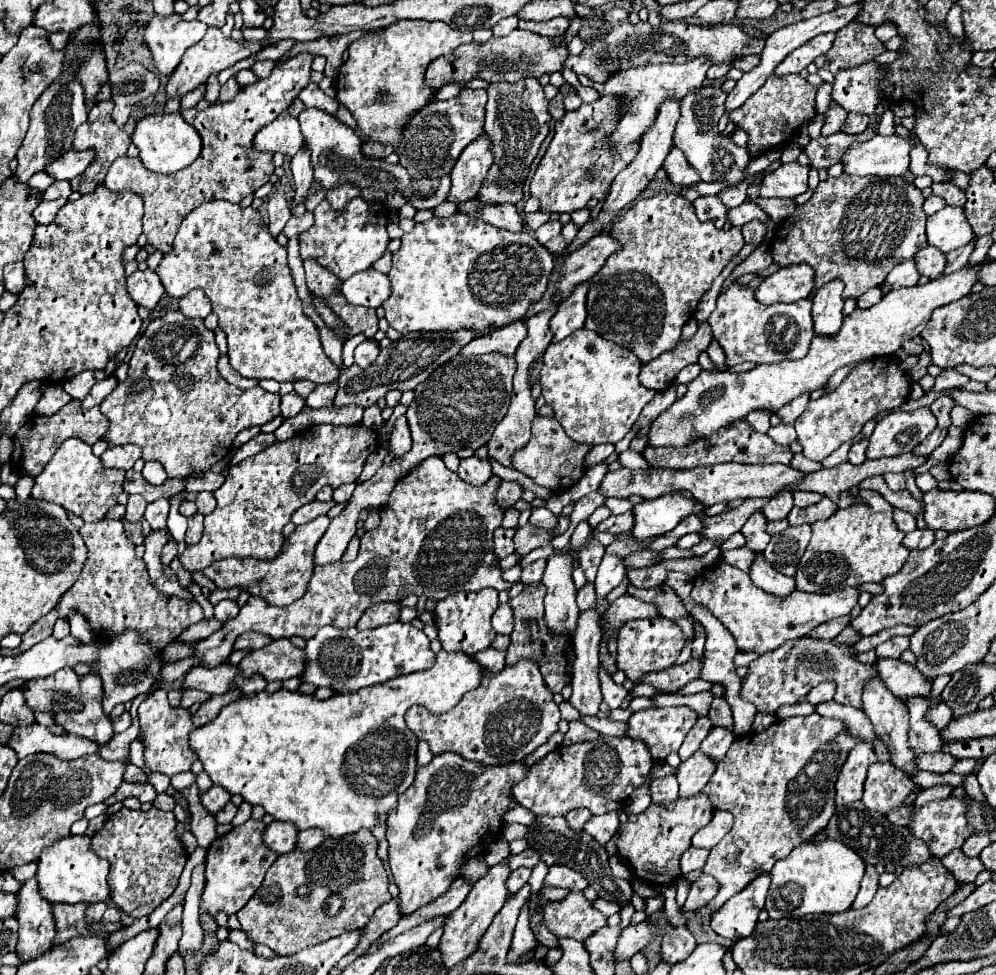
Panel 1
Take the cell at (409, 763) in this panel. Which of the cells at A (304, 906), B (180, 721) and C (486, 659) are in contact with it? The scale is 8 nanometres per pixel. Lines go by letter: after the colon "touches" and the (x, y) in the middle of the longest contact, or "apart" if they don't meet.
A: touches (351, 833)
B: touches (206, 723)
C: touches (477, 662)

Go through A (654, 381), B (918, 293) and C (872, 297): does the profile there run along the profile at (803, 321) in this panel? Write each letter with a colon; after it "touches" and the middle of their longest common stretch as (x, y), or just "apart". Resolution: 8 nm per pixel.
A: touches (710, 328)
B: touches (790, 360)
C: apart

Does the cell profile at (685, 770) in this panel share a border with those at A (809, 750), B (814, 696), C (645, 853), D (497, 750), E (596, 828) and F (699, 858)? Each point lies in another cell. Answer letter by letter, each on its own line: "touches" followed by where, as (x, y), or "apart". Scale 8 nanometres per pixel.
A: touches (710, 777)
B: apart
C: touches (689, 797)
D: apart
E: apart
F: apart

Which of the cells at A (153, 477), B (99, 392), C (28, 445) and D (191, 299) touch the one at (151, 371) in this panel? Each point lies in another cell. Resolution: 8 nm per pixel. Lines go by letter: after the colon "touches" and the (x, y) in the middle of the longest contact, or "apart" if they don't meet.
A: touches (161, 465)
B: touches (109, 394)
C: touches (106, 420)
D: touches (190, 317)

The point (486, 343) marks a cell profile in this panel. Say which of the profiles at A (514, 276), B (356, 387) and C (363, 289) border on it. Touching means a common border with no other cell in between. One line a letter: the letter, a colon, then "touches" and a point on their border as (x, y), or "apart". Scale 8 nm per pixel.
A: touches (502, 327)
B: touches (469, 342)
C: apart

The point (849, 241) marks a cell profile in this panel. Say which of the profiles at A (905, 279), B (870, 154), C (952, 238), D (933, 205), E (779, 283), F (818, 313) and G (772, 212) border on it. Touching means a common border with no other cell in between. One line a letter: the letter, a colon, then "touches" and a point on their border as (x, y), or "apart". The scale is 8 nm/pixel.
A: touches (897, 264)
B: touches (874, 176)
C: touches (925, 231)
D: touches (923, 209)
E: touches (810, 268)
F: touches (828, 283)
G: touches (788, 215)

